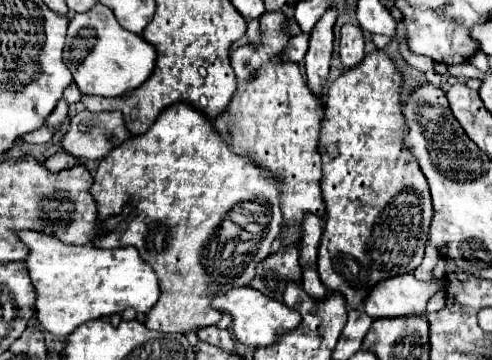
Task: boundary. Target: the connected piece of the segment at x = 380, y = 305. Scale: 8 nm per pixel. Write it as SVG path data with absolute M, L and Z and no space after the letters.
M413 274L393 276L377 284L367 296L363 310L373 318L425 316L427 300L441 288L435 282L419 282Z

